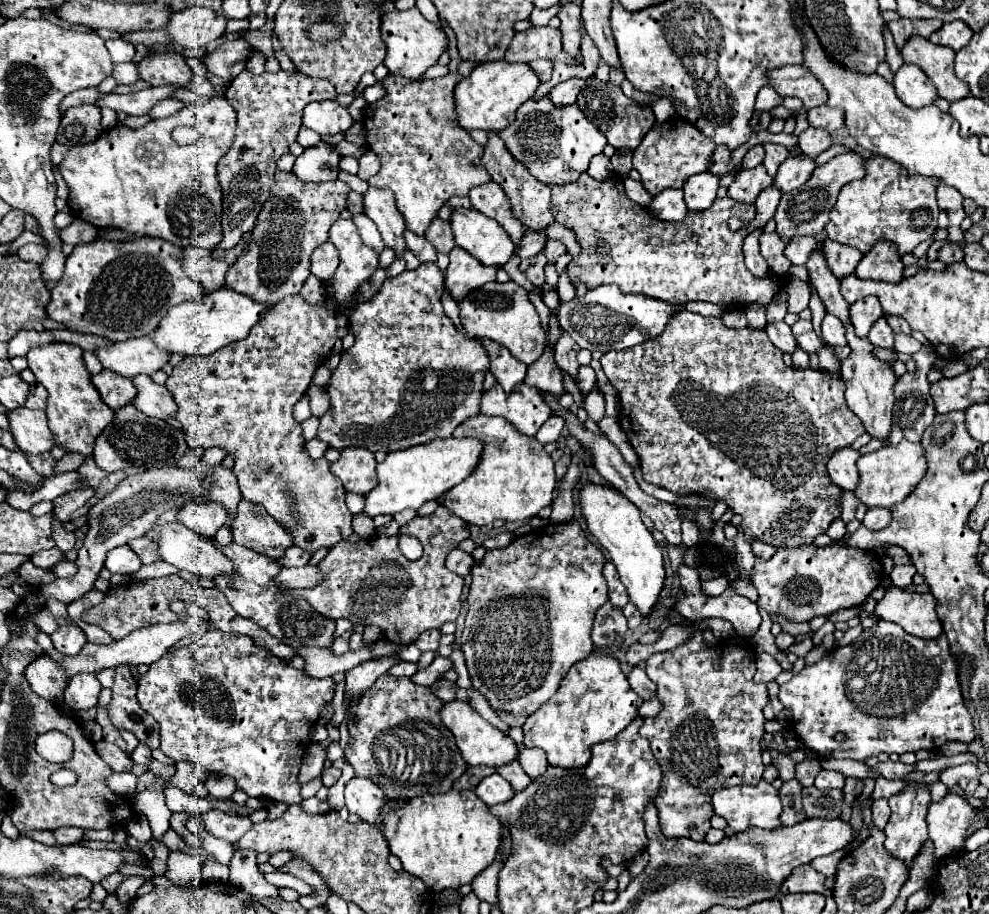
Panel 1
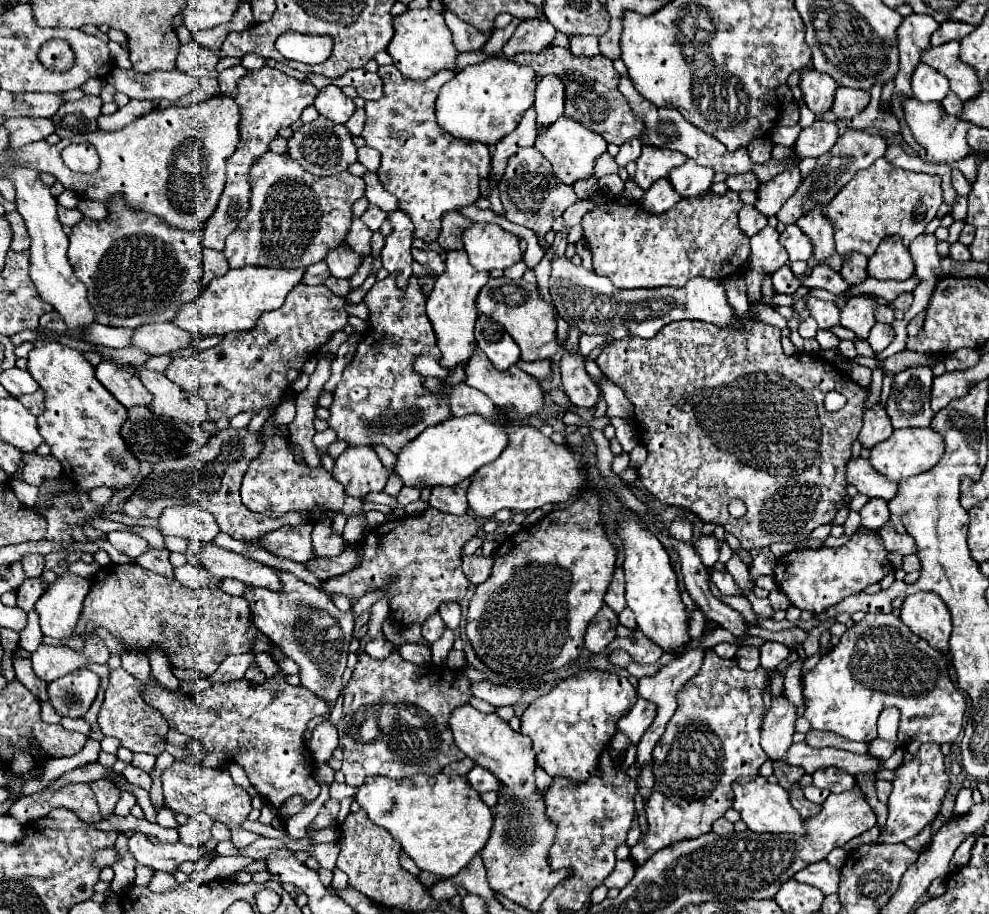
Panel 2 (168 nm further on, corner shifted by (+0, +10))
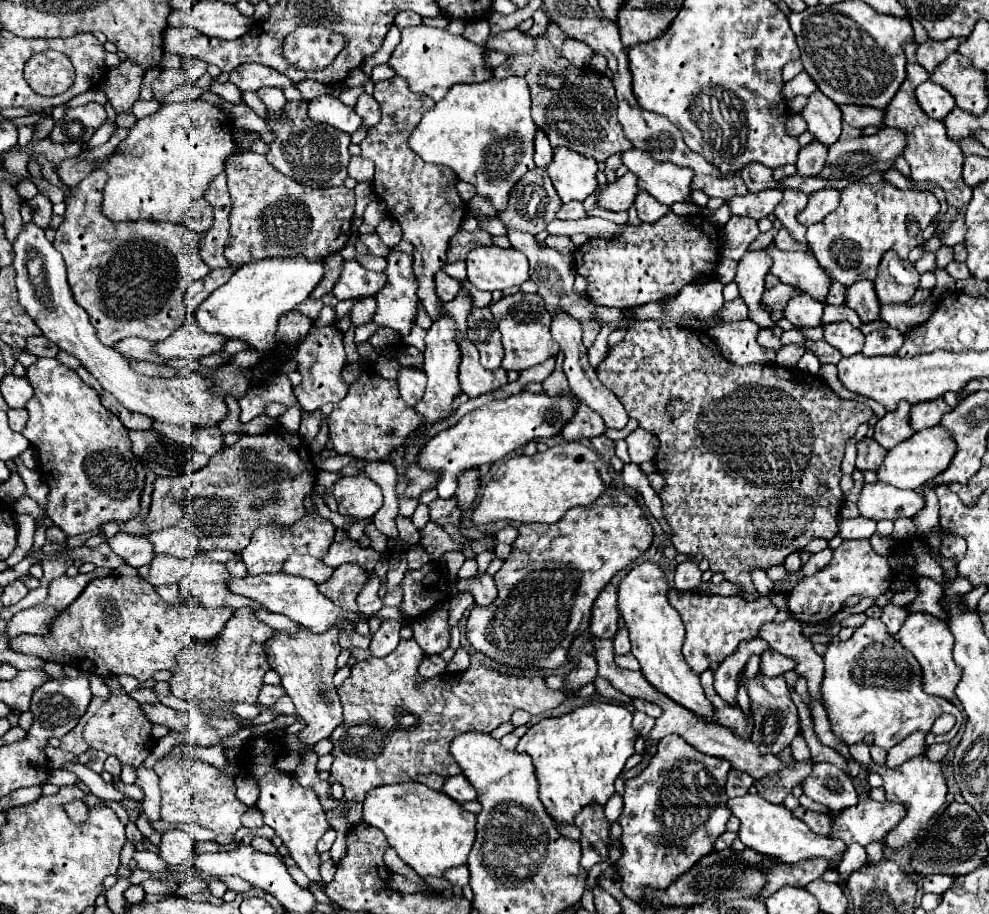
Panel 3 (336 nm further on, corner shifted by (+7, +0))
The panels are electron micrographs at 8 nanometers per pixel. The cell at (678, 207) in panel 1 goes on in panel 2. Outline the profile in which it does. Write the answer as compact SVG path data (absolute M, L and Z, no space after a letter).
M658 179L652 183L652 187L644 193L640 207L646 213L664 213L668 209L672 209L682 197L678 197L678 193L674 193L674 189L670 189L670 181L666 179Z

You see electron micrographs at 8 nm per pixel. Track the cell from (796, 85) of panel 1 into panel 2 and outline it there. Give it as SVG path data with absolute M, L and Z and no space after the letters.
M804 69L800 75L800 89L808 109L816 115L822 115L832 109L838 83L832 77L826 77L826 73L818 73L816 69Z

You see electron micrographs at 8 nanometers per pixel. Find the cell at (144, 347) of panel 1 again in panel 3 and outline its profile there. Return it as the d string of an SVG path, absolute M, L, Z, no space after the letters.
M183 323L165 341L153 343L153 351L163 359L199 359L217 353L225 339L221 335L207 335L197 323Z

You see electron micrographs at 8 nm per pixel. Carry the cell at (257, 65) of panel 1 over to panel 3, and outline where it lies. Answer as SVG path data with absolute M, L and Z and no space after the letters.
M245 63L229 73L229 83L237 85L241 91L257 91L259 87L277 87L283 91L287 101L303 99L293 81L271 67L259 63Z

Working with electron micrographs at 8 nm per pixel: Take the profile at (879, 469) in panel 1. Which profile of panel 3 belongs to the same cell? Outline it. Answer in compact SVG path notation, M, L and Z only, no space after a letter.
M931 427L931 429L923 429L917 431L911 439L899 443L897 447L893 447L891 451L887 451L877 477L883 483L889 483L893 487L899 489L915 489L919 485L923 485L925 481L931 481L935 475L939 475L953 459L955 455L955 441L951 439L949 431L943 427Z

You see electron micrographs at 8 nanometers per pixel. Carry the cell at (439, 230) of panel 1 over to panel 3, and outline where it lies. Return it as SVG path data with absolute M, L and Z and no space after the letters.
M477 229L473 233L469 231L457 231L451 237L449 249L447 249L447 263L455 263L455 261L465 261L467 253L471 249L475 249L477 245L491 245L491 235L483 229Z

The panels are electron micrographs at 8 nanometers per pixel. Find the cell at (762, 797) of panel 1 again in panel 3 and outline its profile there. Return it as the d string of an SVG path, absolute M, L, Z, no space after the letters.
M743 795L727 801L727 807L731 813L741 821L739 827L739 839L743 841L745 847L755 849L757 853L777 857L783 863L797 863L803 859L813 859L813 857L825 857L831 861L831 867L835 869L837 863L841 861L841 855L845 853L845 845L841 841L833 841L823 835L815 835L801 819L793 817L785 805L773 805L765 801L759 795Z

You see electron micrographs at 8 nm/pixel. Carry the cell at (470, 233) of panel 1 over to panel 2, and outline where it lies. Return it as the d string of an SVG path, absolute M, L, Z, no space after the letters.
M472 223L464 233L464 249L476 271L504 271L522 261L518 237L494 223Z

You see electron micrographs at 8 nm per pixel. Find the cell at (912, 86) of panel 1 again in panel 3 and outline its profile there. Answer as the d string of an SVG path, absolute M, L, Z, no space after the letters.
M925 81L915 89L915 97L919 107L931 117L931 119L939 119L943 121L947 117L947 113L955 107L955 99L951 97L951 93L947 93L941 85L933 83L933 81Z

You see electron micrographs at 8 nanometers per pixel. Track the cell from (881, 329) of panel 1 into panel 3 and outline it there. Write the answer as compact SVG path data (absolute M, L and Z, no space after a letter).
M887 327L885 331L871 331L865 337L863 355L867 355L867 357L895 355L901 345L903 345L903 333L899 329Z

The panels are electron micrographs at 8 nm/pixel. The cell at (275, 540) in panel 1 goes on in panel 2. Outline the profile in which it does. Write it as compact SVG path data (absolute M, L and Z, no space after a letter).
M312 523L302 525L298 529L276 529L274 533L268 533L262 541L262 547L270 551L272 555L296 561L296 563L308 563L316 559L310 543L310 533L312 533Z

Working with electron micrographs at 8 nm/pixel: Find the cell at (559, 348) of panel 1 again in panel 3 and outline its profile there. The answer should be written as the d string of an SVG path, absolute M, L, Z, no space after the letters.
M575 399L575 415L571 417L571 423L567 423L567 427L563 427L561 435L565 441L575 441L581 437L595 437L595 435L603 435L605 431L605 423L603 419L591 411L591 407L583 405L579 399Z

